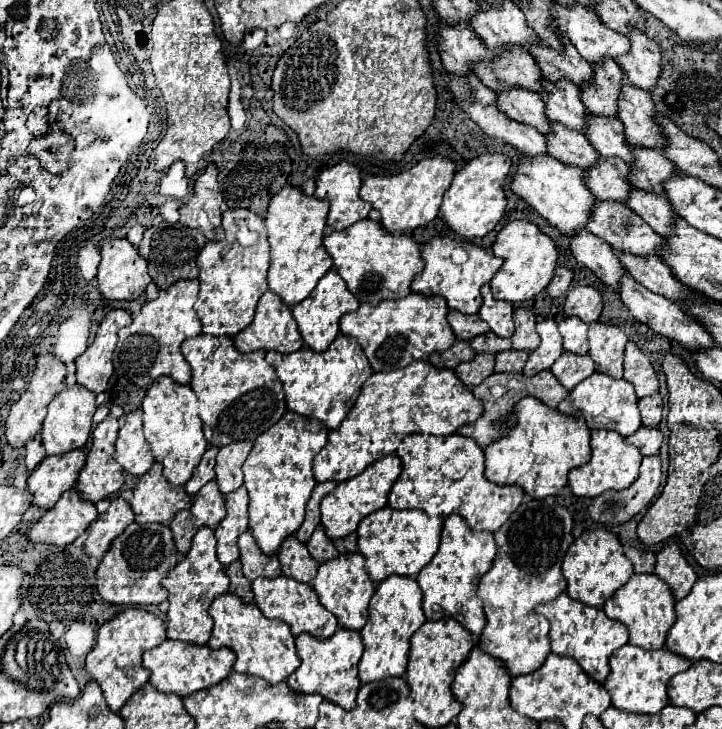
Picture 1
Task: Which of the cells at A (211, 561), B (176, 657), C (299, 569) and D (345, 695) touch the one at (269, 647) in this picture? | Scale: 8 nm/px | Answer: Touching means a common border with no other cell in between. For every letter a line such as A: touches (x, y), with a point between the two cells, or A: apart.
A: touches (211, 615)
B: touches (225, 648)
C: apart
D: touches (298, 656)

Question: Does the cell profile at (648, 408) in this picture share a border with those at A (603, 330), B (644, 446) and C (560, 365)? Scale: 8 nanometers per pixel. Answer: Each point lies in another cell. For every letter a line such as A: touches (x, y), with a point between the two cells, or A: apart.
A: apart
B: touches (648, 426)
C: apart

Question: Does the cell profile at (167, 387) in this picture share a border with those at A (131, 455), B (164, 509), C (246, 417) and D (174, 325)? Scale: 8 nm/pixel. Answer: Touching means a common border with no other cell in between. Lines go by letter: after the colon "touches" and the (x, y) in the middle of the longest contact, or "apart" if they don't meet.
A: touches (145, 436)
B: touches (165, 476)
C: touches (203, 433)
D: touches (169, 377)

